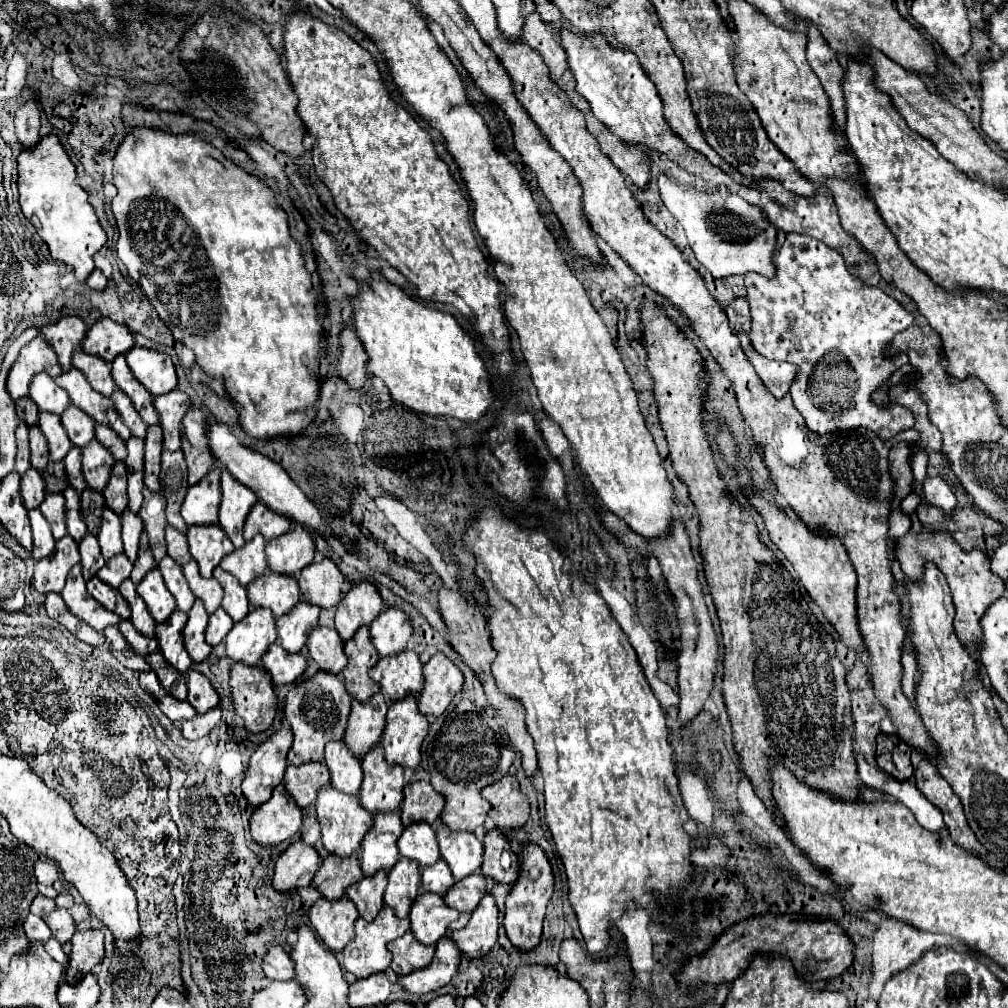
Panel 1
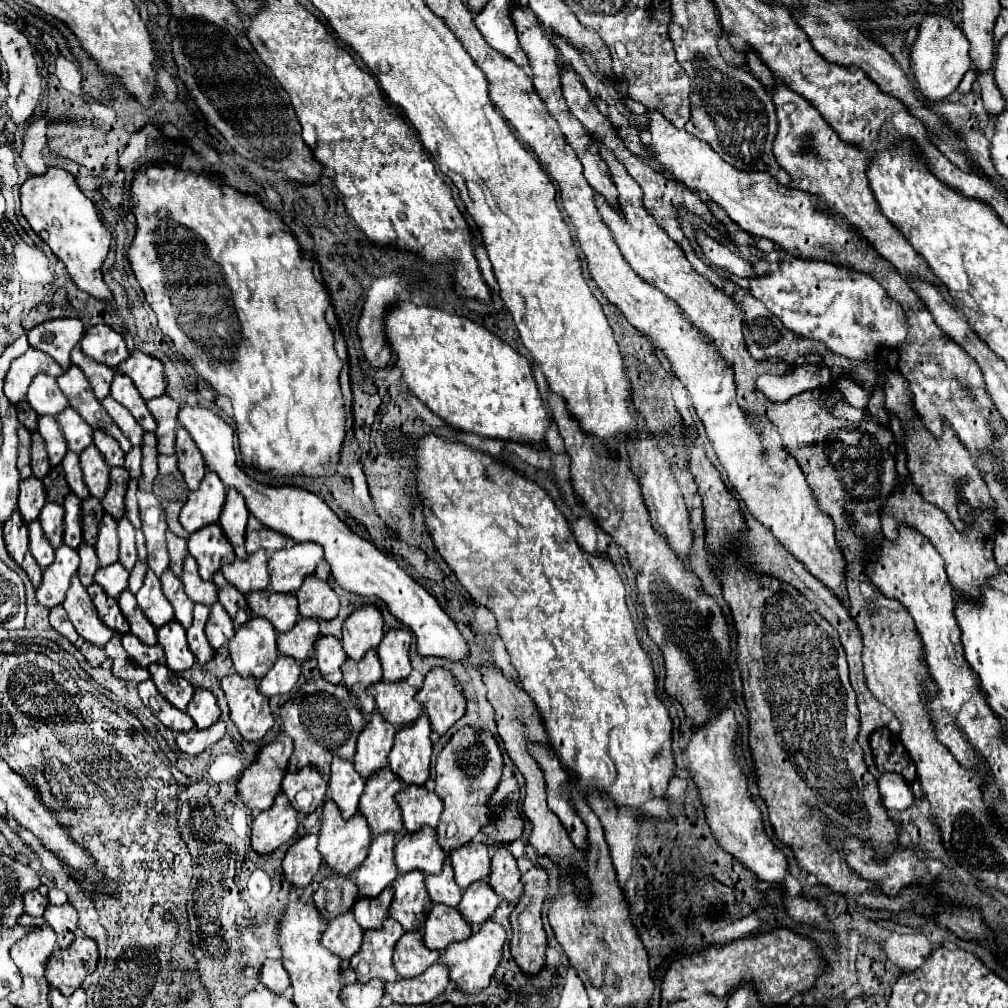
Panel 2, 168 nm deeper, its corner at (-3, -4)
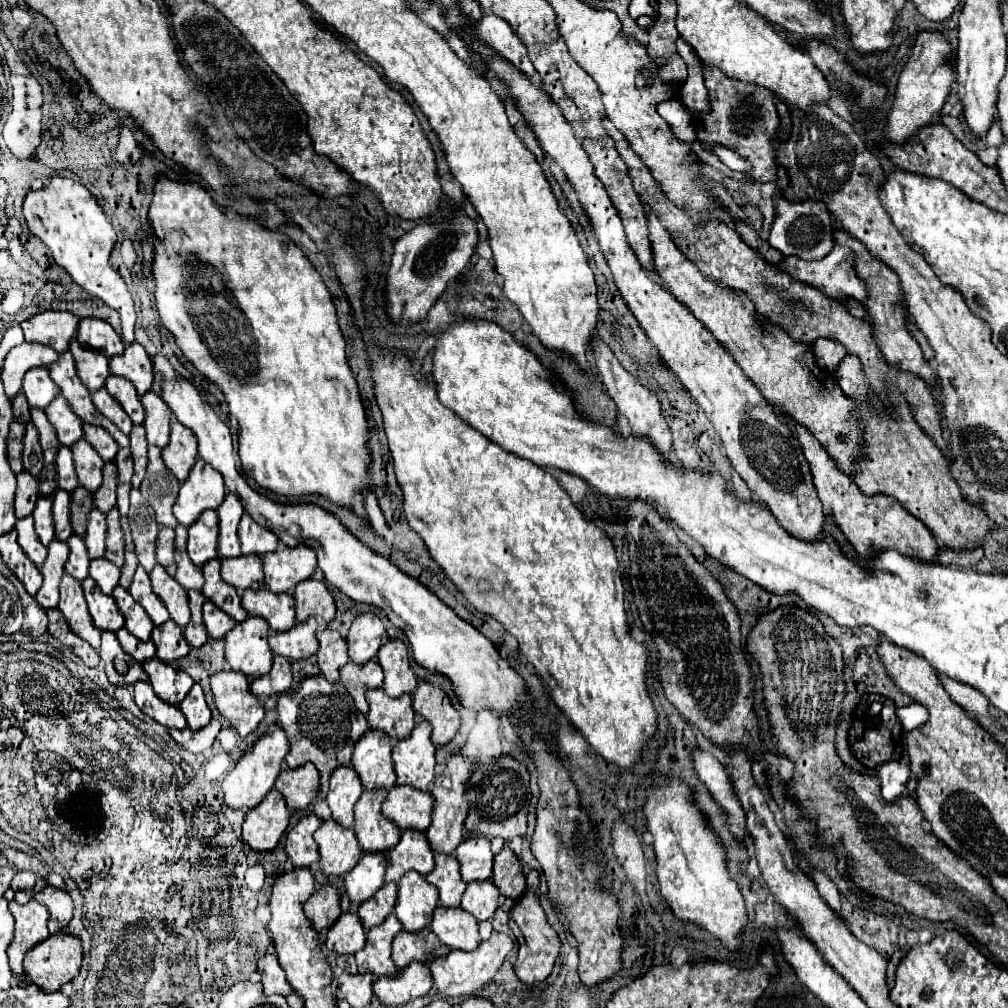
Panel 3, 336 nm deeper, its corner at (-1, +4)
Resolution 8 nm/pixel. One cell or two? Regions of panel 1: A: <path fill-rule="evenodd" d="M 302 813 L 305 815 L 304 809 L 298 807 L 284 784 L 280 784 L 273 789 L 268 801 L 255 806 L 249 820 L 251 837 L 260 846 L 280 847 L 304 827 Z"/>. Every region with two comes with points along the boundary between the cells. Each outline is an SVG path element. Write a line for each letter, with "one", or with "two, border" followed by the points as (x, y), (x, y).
A: one

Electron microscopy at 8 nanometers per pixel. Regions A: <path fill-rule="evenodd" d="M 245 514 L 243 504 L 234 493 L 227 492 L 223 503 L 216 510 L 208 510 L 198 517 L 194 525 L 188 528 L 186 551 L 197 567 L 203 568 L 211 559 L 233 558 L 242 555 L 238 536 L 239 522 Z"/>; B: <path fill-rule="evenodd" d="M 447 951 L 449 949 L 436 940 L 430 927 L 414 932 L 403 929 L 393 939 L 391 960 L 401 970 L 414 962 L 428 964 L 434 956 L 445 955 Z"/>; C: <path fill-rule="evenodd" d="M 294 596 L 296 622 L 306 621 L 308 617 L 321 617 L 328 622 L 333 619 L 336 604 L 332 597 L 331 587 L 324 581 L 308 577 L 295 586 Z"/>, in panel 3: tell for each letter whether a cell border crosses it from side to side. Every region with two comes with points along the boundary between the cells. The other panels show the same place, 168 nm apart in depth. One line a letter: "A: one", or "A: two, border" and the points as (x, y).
A: two, border (216, 510), (218, 527), (217, 547), (220, 557)
B: one
C: one

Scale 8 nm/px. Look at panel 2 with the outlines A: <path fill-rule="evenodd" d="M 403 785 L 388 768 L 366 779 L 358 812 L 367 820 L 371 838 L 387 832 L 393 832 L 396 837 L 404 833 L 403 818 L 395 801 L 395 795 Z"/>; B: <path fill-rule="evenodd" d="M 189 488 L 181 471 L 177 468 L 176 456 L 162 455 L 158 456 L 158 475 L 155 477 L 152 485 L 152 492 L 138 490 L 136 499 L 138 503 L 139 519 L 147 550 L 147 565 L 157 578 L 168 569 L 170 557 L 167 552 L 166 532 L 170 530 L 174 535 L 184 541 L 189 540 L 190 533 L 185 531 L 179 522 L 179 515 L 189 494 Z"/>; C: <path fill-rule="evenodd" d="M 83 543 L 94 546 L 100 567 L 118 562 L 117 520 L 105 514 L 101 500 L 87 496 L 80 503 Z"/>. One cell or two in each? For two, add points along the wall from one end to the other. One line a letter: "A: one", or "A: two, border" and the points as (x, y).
A: one
B: two, border (152, 491), (152, 494), (163, 510), (168, 529)
C: two, border (104, 513), (99, 521), (94, 546)

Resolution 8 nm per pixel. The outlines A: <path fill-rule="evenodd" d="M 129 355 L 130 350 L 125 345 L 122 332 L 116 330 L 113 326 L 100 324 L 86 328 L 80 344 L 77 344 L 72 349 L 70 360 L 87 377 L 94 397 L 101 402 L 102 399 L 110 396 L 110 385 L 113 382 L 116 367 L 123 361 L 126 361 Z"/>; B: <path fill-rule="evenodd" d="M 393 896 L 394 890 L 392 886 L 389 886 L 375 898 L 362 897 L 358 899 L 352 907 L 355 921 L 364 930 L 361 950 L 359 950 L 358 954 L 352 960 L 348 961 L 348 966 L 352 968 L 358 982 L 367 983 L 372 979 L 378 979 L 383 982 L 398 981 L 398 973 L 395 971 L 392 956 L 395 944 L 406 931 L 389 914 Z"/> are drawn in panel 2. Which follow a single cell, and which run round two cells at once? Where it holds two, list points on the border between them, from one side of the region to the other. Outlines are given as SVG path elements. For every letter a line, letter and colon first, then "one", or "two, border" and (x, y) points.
A: two, border (80, 344), (79, 347), (85, 354), (98, 362), (115, 368)
B: two, border (390, 916), (382, 923), (380, 928), (364, 930)

